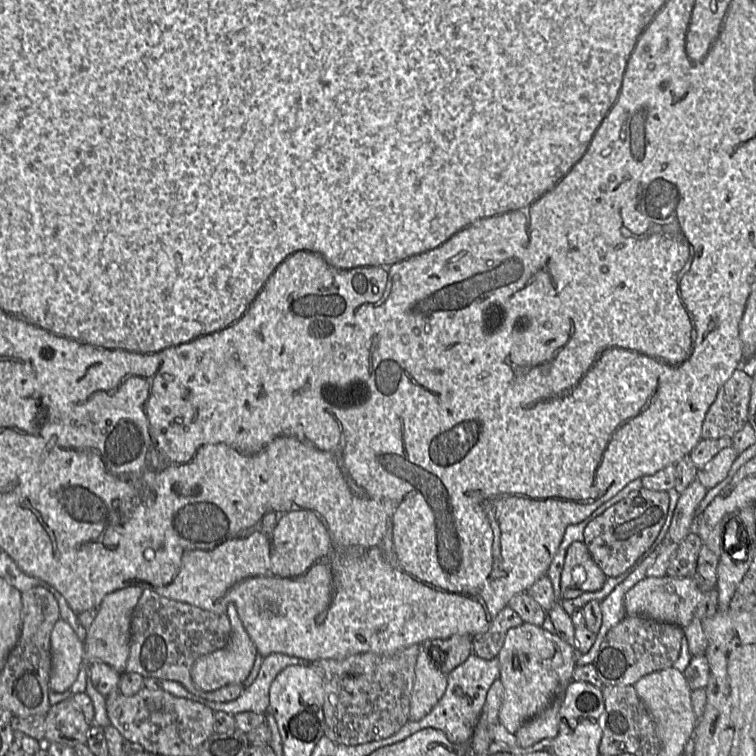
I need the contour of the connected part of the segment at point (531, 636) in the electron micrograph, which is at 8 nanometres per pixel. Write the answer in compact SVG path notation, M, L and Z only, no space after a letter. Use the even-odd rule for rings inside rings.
M524 622L508 630L497 659L500 667L499 679L504 688L499 722L511 734L515 734L526 721L542 713L557 697L564 694L564 690L572 680L577 654L572 646L542 626Z

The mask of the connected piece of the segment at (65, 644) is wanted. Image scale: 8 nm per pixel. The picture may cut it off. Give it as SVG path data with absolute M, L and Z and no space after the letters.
M60 618L54 625L51 638L51 670L49 688L63 693L72 687L84 659L84 644L72 627Z

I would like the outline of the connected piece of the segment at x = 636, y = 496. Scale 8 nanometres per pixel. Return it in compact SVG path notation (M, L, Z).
M641 488L631 492L627 497L612 505L601 515L590 521L584 529L584 543L595 563L607 577L616 577L635 564L640 565L650 554L650 548L657 539L667 519L670 497L667 491Z

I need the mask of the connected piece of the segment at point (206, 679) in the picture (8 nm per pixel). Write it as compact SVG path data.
M229 604L226 615L231 624L231 635L227 645L199 657L191 668L191 677L194 684L204 691L215 691L230 684L243 684L253 668L258 653L233 604Z

